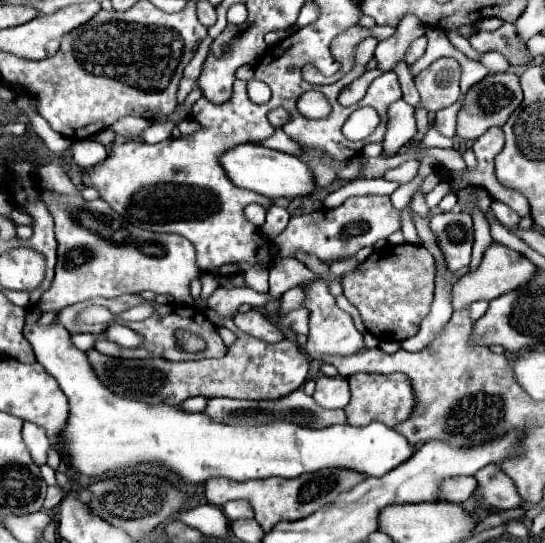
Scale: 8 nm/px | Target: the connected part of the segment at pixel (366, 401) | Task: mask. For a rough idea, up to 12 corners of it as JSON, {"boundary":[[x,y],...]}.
{"boundary":[[352,374],[346,416],[396,426],[414,408],[404,374]]}

